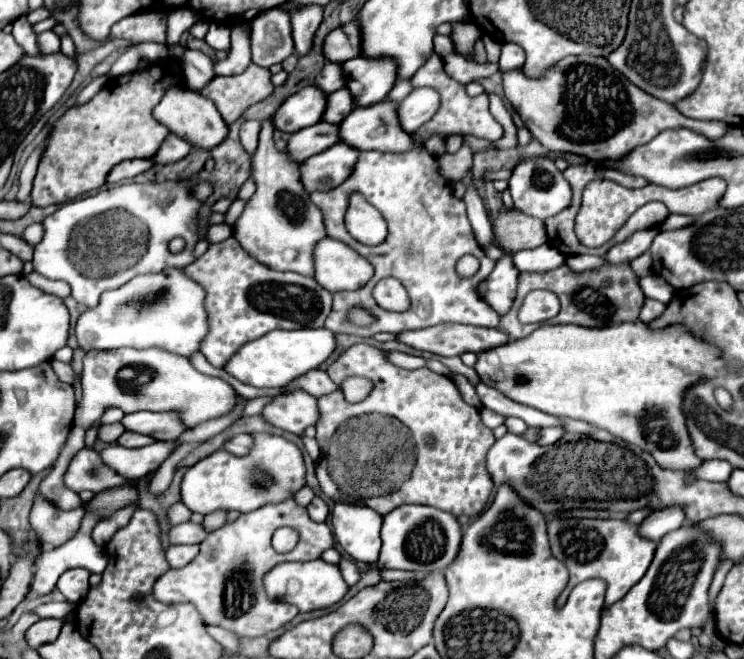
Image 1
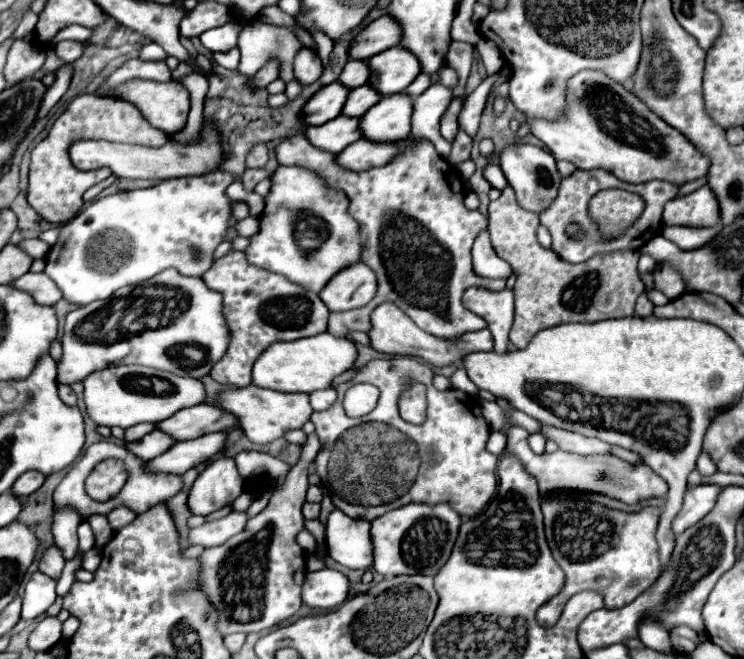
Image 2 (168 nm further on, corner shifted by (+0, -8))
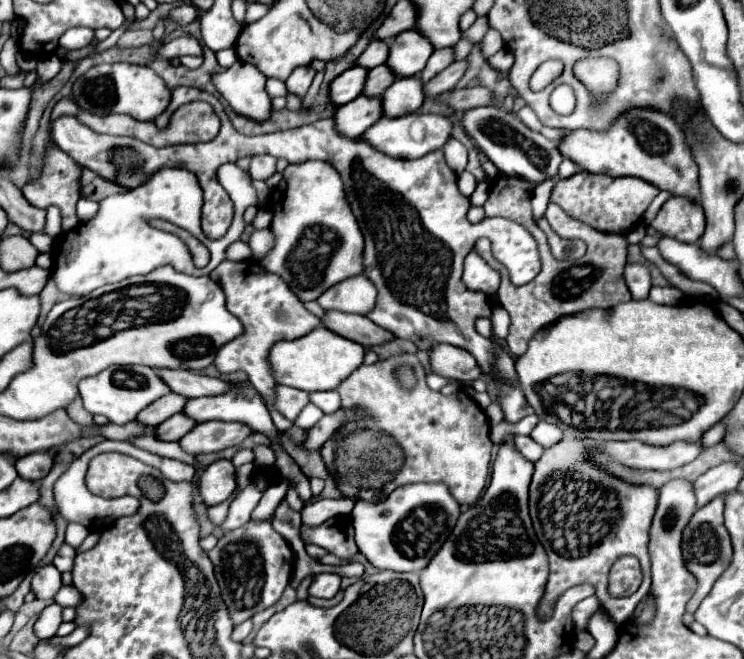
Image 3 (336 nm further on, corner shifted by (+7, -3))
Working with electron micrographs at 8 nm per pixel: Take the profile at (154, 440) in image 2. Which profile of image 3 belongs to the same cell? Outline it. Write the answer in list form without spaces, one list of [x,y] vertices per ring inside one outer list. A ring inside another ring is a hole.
[[[177,413],[173,417],[169,417],[165,423],[161,423],[161,441],[179,441],[183,435],[187,435],[193,427],[197,425],[195,419]]]

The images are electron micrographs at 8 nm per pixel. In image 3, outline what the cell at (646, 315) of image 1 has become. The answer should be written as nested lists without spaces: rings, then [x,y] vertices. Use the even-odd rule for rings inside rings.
[[[627,263],[625,265],[625,281],[633,295],[633,299],[645,299],[651,289],[649,267],[643,263]]]

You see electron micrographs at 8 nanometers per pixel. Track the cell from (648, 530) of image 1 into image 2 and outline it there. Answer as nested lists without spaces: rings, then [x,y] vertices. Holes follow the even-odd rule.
[[[700,484],[700,486],[688,488],[686,496],[684,496],[682,510],[672,520],[672,532],[678,536],[686,528],[690,528],[698,520],[702,520],[704,514],[708,510],[712,510],[718,492],[720,492],[720,486],[716,486],[716,484]]]

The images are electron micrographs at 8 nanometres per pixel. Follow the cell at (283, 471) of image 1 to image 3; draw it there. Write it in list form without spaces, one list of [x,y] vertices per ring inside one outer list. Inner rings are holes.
[[[225,459],[215,461],[201,475],[199,495],[203,497],[203,501],[209,507],[211,505],[219,505],[225,499],[229,499],[235,489],[237,489],[237,483],[235,483],[235,467],[233,467],[231,461],[225,461]]]

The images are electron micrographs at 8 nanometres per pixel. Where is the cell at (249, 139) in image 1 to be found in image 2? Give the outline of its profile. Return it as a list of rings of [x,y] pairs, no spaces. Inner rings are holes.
[[[256,144],[256,146],[252,146],[252,150],[246,156],[246,166],[248,168],[262,168],[266,164],[266,160],[268,160],[266,146],[264,144]]]

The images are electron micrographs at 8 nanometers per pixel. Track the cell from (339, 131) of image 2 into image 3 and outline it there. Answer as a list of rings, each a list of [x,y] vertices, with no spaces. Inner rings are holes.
[[[359,95],[357,99],[341,105],[337,109],[337,115],[333,115],[333,119],[337,123],[337,131],[341,131],[341,135],[349,135],[349,137],[363,135],[381,117],[383,117],[381,95],[377,95],[377,97]]]

